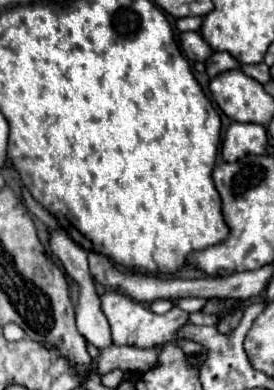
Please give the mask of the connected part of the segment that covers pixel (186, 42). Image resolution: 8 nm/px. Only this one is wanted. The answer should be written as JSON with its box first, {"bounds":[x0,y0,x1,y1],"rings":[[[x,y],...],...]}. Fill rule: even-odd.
{"bounds":[179,32,213,62],"rings":[[[183,32],[183,34],[179,34],[179,42],[181,42],[181,52],[187,60],[205,62],[209,58],[209,52],[213,52],[209,48],[209,44],[205,44],[205,40],[201,40],[199,32]]]}

